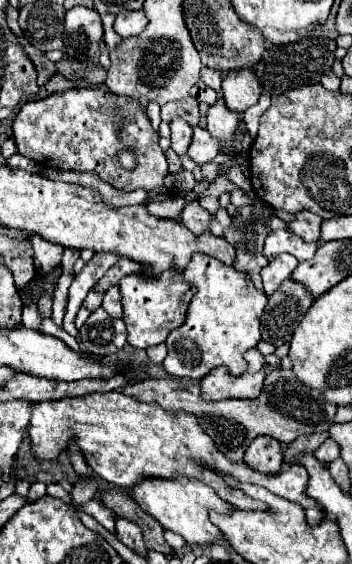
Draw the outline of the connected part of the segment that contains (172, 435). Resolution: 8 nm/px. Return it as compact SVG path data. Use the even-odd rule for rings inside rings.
M121 391L109 393L91 393L85 397L65 397L59 401L43 401L33 405L31 421L31 451L37 459L55 459L69 445L71 437L79 439L79 447L89 463L89 467L105 481L121 487L133 489L145 479L173 479L177 475L197 479L209 485L223 501L231 503L237 509L245 511L267 511L269 507L263 501L257 501L245 495L241 489L229 487L223 477L229 475L241 483L253 483L269 489L271 493L283 495L305 509L307 523L317 525L329 513L311 499L305 489L309 473L303 465L291 465L279 473L265 475L257 473L245 461L231 461L219 445L203 431L197 417L187 413L171 415L155 403L141 403L133 397L123 395Z

